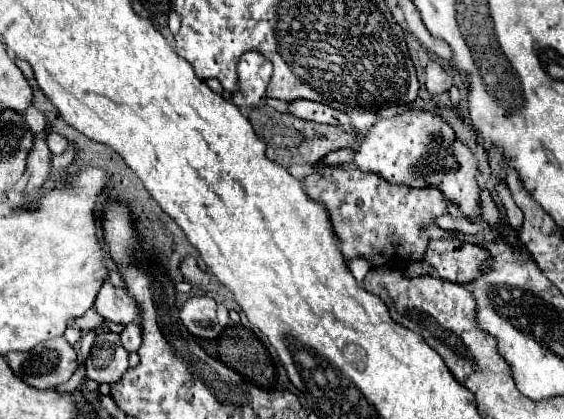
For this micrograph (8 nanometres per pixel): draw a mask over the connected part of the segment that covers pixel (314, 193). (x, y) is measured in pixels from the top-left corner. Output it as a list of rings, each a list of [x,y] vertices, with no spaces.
[[[318,165],[318,171],[304,179],[306,193],[314,201],[322,201],[328,209],[334,233],[340,239],[340,251],[346,259],[366,257],[372,265],[406,265],[420,261],[430,239],[450,237],[434,219],[446,215],[448,203],[434,187],[412,189],[390,185],[380,175],[362,171],[344,171],[340,167]]]

